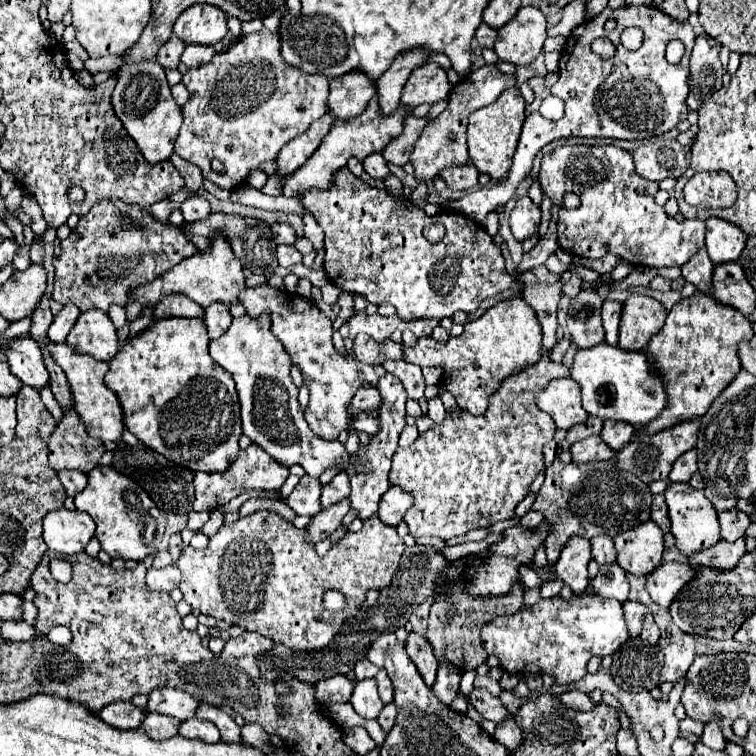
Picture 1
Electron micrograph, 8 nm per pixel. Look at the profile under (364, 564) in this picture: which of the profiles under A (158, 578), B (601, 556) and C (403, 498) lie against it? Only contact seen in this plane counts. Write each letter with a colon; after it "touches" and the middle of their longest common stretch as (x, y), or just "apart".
A: touches (179, 574)
B: apart
C: touches (383, 522)

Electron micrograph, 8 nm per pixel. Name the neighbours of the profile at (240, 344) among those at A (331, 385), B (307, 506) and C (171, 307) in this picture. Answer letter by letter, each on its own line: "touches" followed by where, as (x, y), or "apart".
A: touches (272, 332)
B: touches (311, 476)
C: apart

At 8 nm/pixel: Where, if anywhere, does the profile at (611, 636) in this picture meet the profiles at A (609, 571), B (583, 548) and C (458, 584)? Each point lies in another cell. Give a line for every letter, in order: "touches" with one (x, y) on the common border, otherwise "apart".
A: touches (605, 597)
B: touches (581, 594)
C: touches (491, 620)

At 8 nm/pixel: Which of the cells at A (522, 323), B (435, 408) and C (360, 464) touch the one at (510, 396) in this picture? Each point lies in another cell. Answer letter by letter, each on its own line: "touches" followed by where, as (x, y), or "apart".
A: touches (495, 390)
B: touches (443, 420)
C: touches (391, 467)

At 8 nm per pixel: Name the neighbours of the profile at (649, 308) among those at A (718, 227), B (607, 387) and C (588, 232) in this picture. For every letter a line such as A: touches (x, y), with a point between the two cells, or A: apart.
A: apart
B: touches (630, 350)
C: apart

